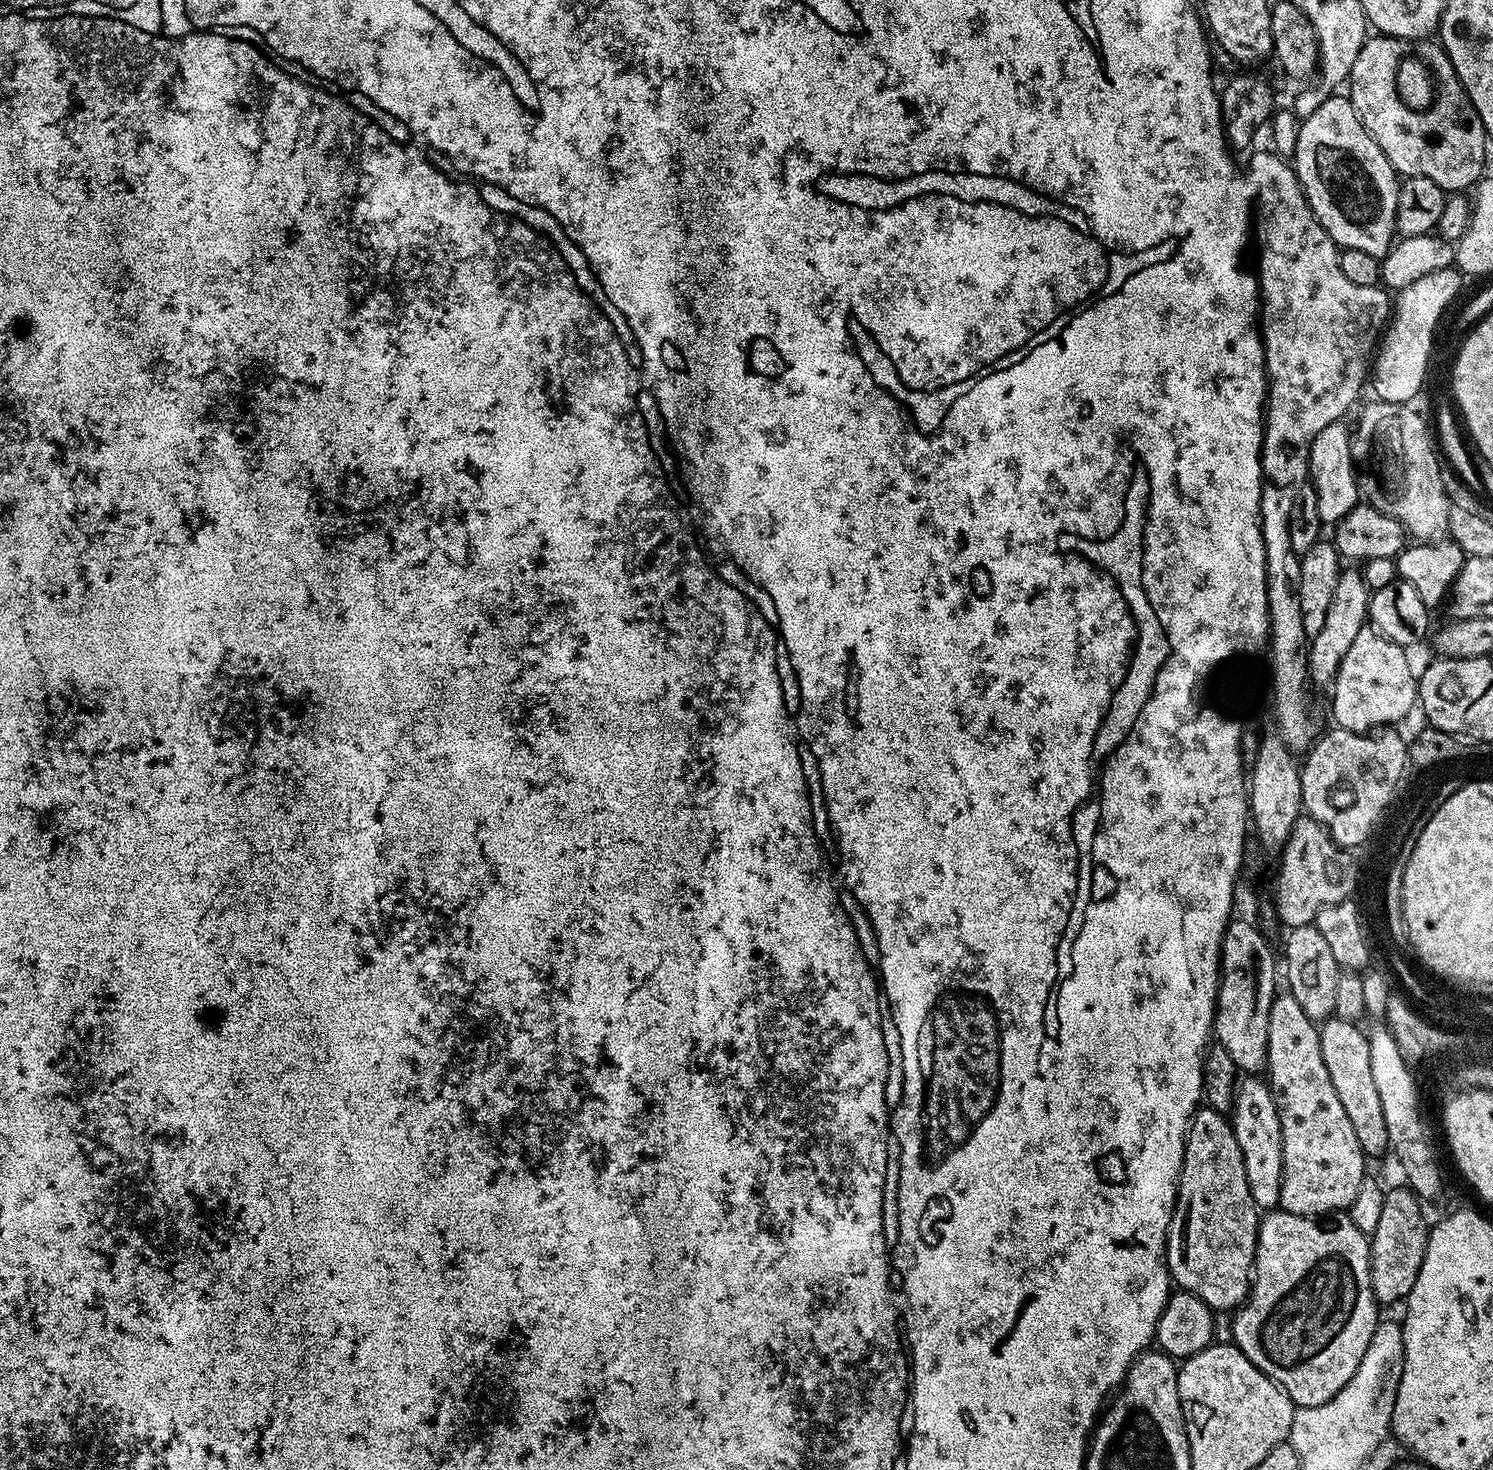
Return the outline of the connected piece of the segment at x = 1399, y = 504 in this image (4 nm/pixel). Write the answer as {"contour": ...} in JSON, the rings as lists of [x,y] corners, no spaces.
{"contour":[[[1372,402],[1356,428],[1354,424],[1352,459],[1358,465],[1360,494],[1367,503],[1394,518],[1409,537],[1440,542],[1448,536],[1449,505],[1439,474],[1442,460],[1429,421],[1427,424],[1414,409],[1406,404]]]}

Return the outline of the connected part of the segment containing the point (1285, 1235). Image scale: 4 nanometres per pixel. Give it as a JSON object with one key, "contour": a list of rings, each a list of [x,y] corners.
{"contour":[[[1272,1210],[1260,1221],[1260,1233],[1256,1239],[1256,1263],[1254,1265],[1254,1275],[1250,1281],[1250,1291],[1247,1300],[1240,1305],[1232,1321],[1234,1330],[1234,1343],[1237,1348],[1258,1366],[1270,1379],[1279,1384],[1284,1392],[1292,1400],[1293,1405],[1305,1408],[1306,1406],[1322,1406],[1322,1402],[1330,1402],[1350,1378],[1354,1378],[1354,1370],[1358,1370],[1358,1362],[1362,1362],[1362,1354],[1366,1354],[1366,1346],[1370,1346],[1370,1338],[1374,1334],[1378,1323],[1378,1305],[1376,1295],[1372,1289],[1372,1267],[1370,1266],[1369,1237],[1347,1214],[1329,1214],[1323,1218],[1313,1218],[1311,1216],[1291,1216],[1283,1210]]]}

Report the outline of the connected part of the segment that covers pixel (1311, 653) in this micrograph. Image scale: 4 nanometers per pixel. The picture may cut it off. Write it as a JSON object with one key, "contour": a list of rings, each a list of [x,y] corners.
{"contour":[[[1348,566],[1341,571],[1338,586],[1334,586],[1334,598],[1330,598],[1330,610],[1326,610],[1326,622],[1322,622],[1322,630],[1311,637],[1308,649],[1308,671],[1311,679],[1325,686],[1336,679],[1342,658],[1346,658],[1346,650],[1358,638],[1358,630],[1369,623],[1368,607],[1374,598],[1373,589],[1368,587],[1363,571],[1356,566]]]}

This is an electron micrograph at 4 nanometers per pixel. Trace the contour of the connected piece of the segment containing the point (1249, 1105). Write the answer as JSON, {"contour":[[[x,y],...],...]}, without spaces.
{"contour":[[[1247,1075],[1237,1083],[1230,1119],[1238,1146],[1241,1147],[1250,1198],[1254,1198],[1257,1209],[1272,1210],[1279,1205],[1282,1194],[1281,1118],[1271,1087],[1260,1079],[1255,1075]]]}

